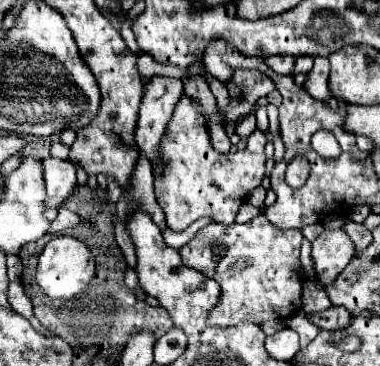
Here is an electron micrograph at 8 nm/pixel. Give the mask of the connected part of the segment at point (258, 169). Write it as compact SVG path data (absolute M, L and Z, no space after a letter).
M183 95L181 101L177 101L177 107L169 119L169 129L165 129L165 139L161 143L161 159L165 159L165 167L161 171L155 171L155 197L159 207L165 213L167 227L171 231L181 232L187 223L197 221L199 217L213 217L217 223L233 223L235 215L241 207L241 203L249 197L249 193L261 185L261 179L265 175L265 143L267 137L263 131L255 129L249 139L247 147L237 153L219 153L213 149L209 141L209 131L205 123L205 109L191 97Z

